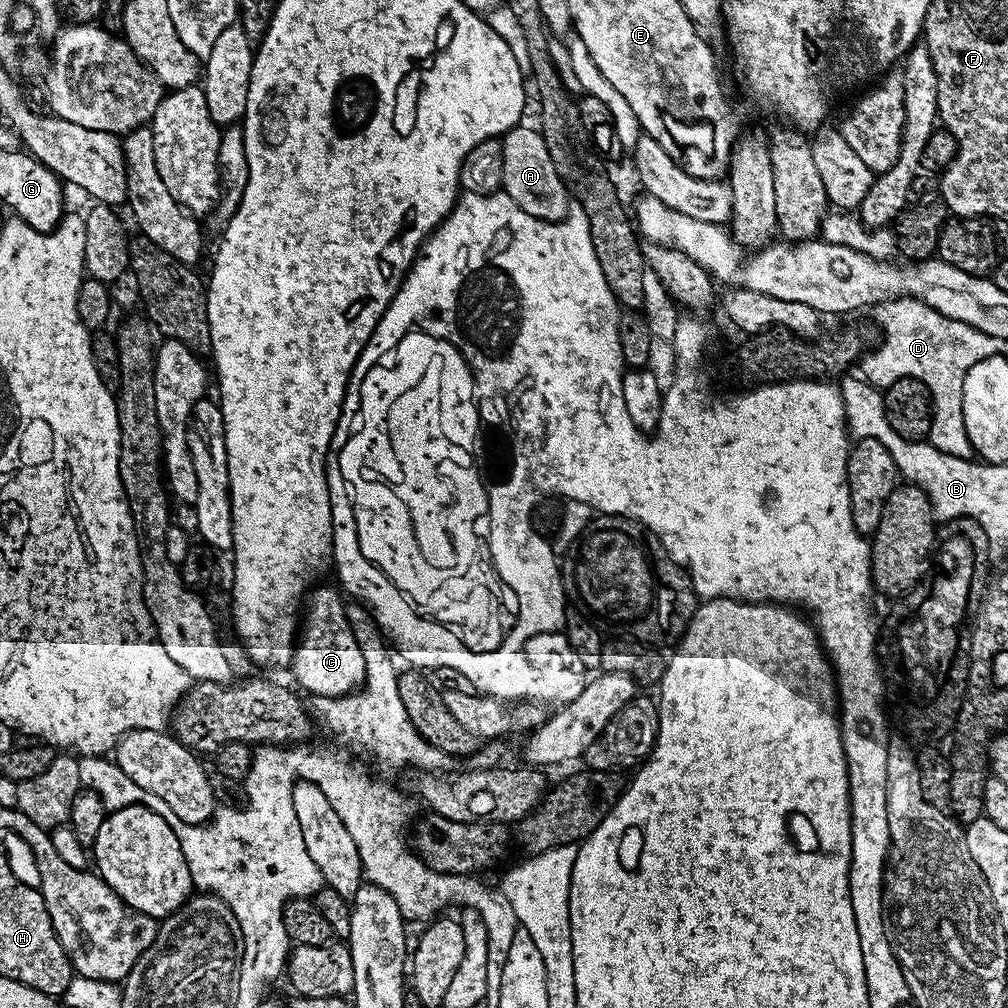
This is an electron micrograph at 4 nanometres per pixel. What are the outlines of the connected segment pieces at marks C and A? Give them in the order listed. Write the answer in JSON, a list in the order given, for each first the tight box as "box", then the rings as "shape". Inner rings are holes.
[{"box":[290,586,366,696],"shape":[[[336,586],[318,588],[306,600],[302,631],[292,656],[290,673],[312,696],[346,696],[363,685],[366,662],[348,625],[348,610],[341,589]]]},{"box":[500,127,570,220],"shape":[[[524,127],[511,128],[500,140],[504,155],[502,191],[514,202],[518,202],[518,206],[526,210],[526,214],[530,214],[533,220],[563,220],[570,207],[568,186],[558,174],[558,166],[554,166],[550,150],[546,150],[544,135],[535,127]]]}]

